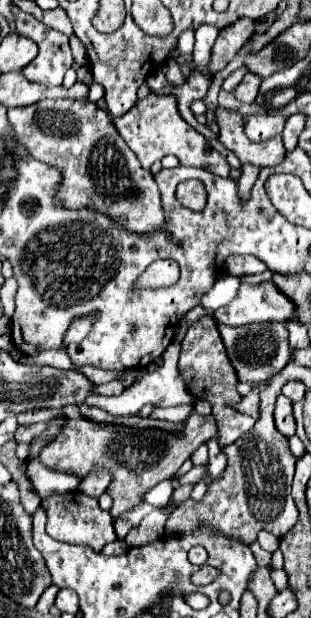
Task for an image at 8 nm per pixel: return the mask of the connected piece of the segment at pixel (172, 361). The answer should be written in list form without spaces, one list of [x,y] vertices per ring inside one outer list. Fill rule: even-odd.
[[[172,342],[172,344],[166,348],[164,356],[162,356],[162,358],[166,358],[166,360],[164,360],[164,364],[162,364],[160,368],[156,368],[156,370],[150,372],[150,374],[146,374],[146,376],[144,376],[140,382],[136,382],[134,386],[126,388],[120,396],[110,396],[110,398],[108,398],[108,396],[88,398],[86,404],[102,406],[102,408],[106,408],[108,412],[112,412],[112,414],[116,414],[116,416],[120,416],[120,414],[134,414],[134,412],[138,412],[138,410],[140,410],[144,404],[148,404],[148,402],[152,402],[152,404],[156,404],[156,406],[192,404],[194,398],[190,396],[190,392],[186,390],[186,386],[184,386],[182,380],[178,378],[178,368],[176,368],[176,364],[178,364],[178,352],[180,352],[180,344]]]

